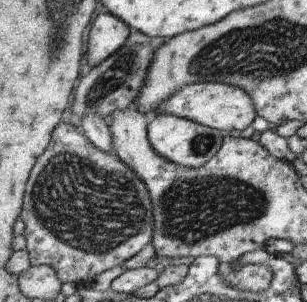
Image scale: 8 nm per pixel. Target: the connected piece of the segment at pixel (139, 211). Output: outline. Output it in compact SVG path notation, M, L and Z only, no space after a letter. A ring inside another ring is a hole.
M70 121L66 124L58 124L58 126L54 128L48 146L44 148L44 152L42 152L42 154L38 156L38 160L34 162L32 172L30 172L30 176L28 176L26 192L24 192L24 198L22 198L20 220L24 222L24 232L22 233L25 240L24 250L28 253L30 265L44 265L50 267L53 272L56 273L57 279L61 283L72 283L75 285L88 285L96 274L100 274L100 272L104 272L104 270L108 270L108 268L112 268L113 266L122 265L124 260L134 256L144 244L148 244L151 241L153 231L151 202L141 180L130 170L129 166L126 166L118 157L114 156L113 152L103 153L97 148L94 148L92 143L88 142L85 134L79 128L76 128L74 124L70 124Z

